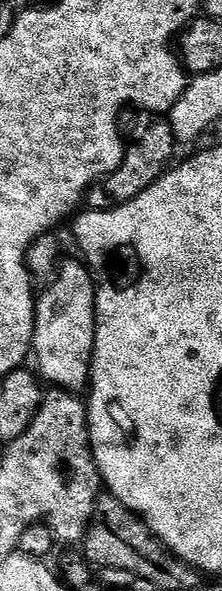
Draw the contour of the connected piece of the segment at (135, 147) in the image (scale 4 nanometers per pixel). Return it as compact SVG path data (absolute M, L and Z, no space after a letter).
M143 112L140 115L135 122L135 127L131 130L131 138L129 134L121 164L111 175L96 182L87 191L86 209L114 210L116 206L129 204L129 200L137 200L137 196L141 196L145 188L149 188L158 178L162 178L176 161L177 139L171 127L170 117L159 112Z

